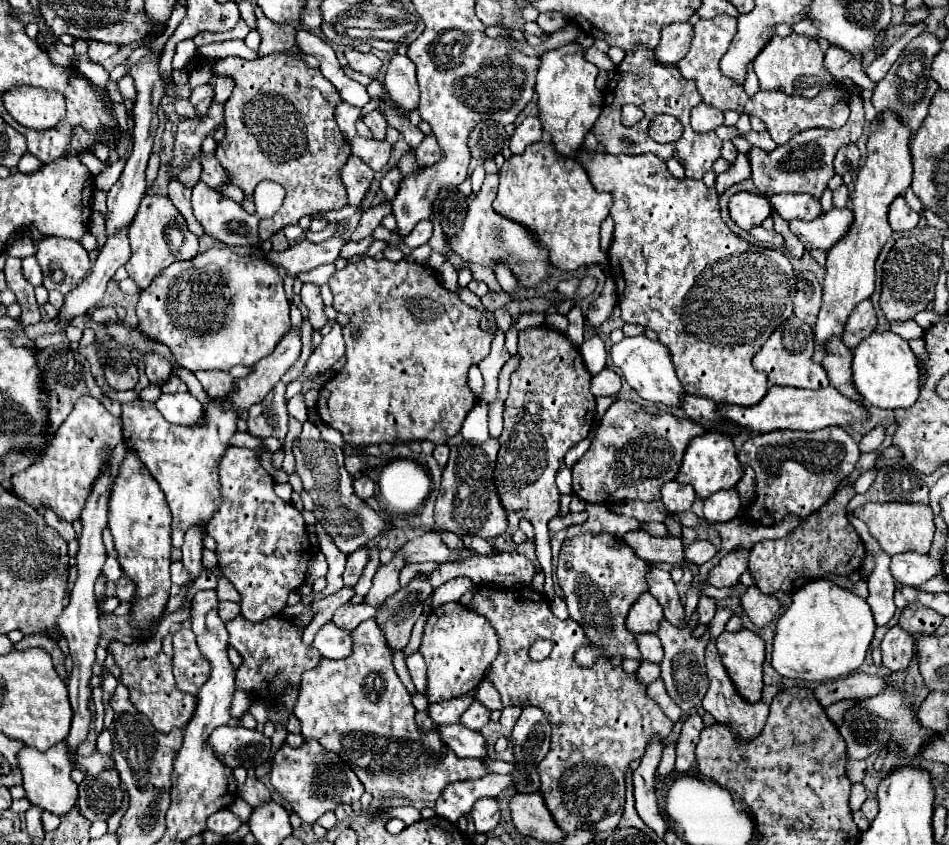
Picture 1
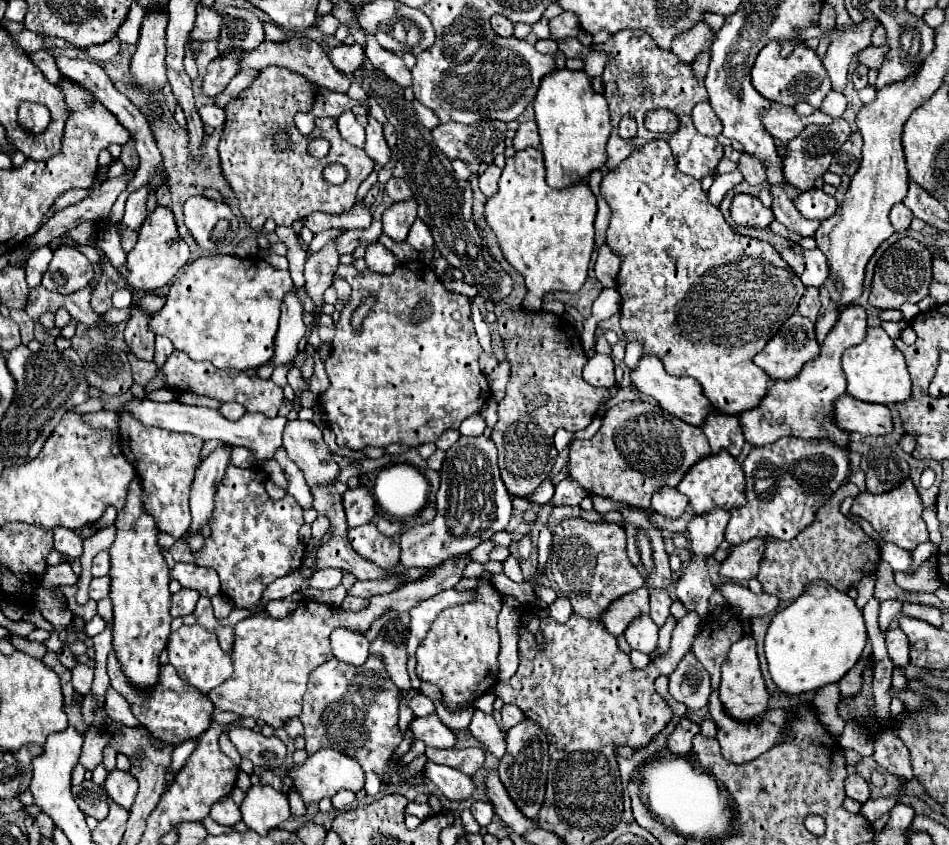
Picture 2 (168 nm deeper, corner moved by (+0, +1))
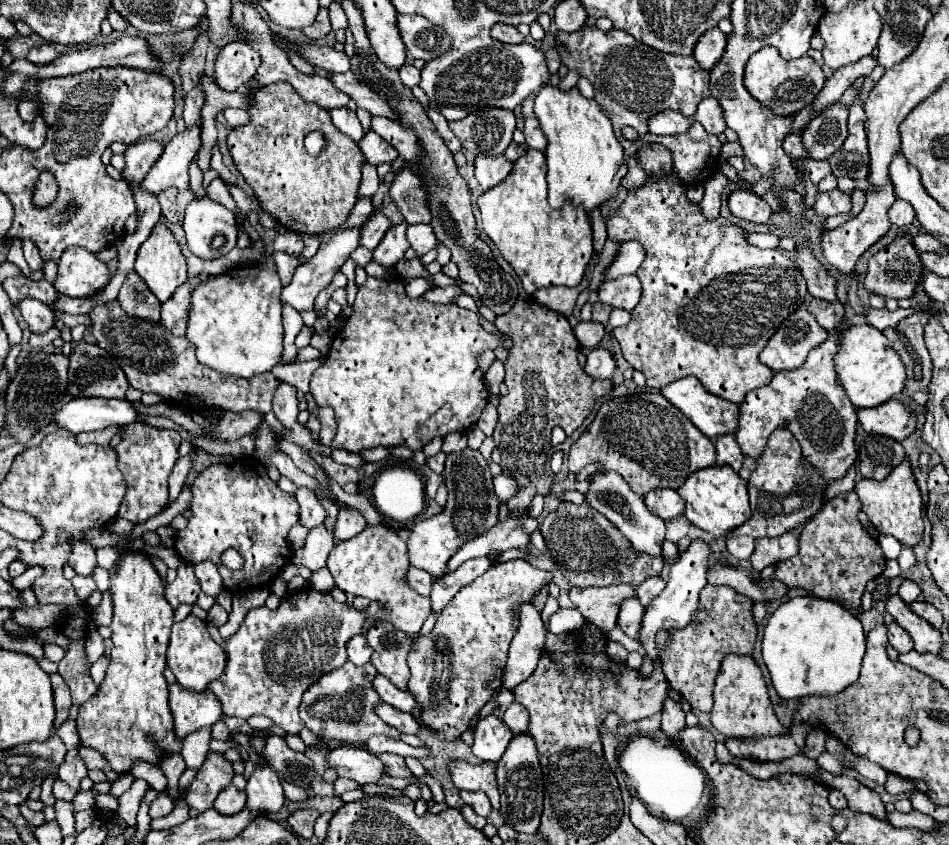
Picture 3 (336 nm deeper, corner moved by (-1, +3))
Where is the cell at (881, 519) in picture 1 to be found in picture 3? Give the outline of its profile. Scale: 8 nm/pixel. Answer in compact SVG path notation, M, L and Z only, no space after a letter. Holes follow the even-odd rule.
M907 456L897 468L893 468L893 472L885 480L881 480L881 482L869 480L869 478L859 480L855 484L855 492L863 502L863 512L867 514L869 522L881 534L891 534L903 546L919 544L919 540L923 538L923 518L921 518L923 498L921 498L921 492L915 482L915 476L913 476L913 470L911 470Z

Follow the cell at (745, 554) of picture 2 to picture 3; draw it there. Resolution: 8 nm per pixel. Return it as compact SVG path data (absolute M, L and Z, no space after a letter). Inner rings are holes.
M791 532L777 538L761 538L755 544L751 564L755 570L763 570L769 564L777 564L781 560L793 558L797 552L799 552L799 536Z

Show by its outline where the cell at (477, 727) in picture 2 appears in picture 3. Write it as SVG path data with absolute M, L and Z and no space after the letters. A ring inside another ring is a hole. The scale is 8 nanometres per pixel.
M497 716L479 718L475 728L475 742L473 742L473 754L483 762L497 764L513 738L513 732L505 728L505 722Z

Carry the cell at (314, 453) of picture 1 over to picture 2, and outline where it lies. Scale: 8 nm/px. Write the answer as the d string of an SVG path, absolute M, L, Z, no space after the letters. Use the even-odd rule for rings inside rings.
M288 420L286 428L284 428L284 448L290 456L290 460L296 462L296 466L300 466L300 470L304 472L304 478L310 488L312 486L330 486L336 482L336 478L340 474L340 466L334 462L332 452L322 438L322 430L314 422Z

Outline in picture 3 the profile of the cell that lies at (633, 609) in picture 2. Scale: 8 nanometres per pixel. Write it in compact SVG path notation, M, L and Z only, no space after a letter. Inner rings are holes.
M613 584L605 588L571 588L569 598L575 608L597 628L611 630L617 626L619 604L635 596L631 584Z

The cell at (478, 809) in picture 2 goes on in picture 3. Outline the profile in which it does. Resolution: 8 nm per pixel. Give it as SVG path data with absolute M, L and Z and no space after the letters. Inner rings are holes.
M461 790L459 796L461 796L461 800L463 800L465 804L469 804L479 816L485 818L485 816L491 812L491 802L489 802L489 798L485 796L485 792L469 792L469 790Z

